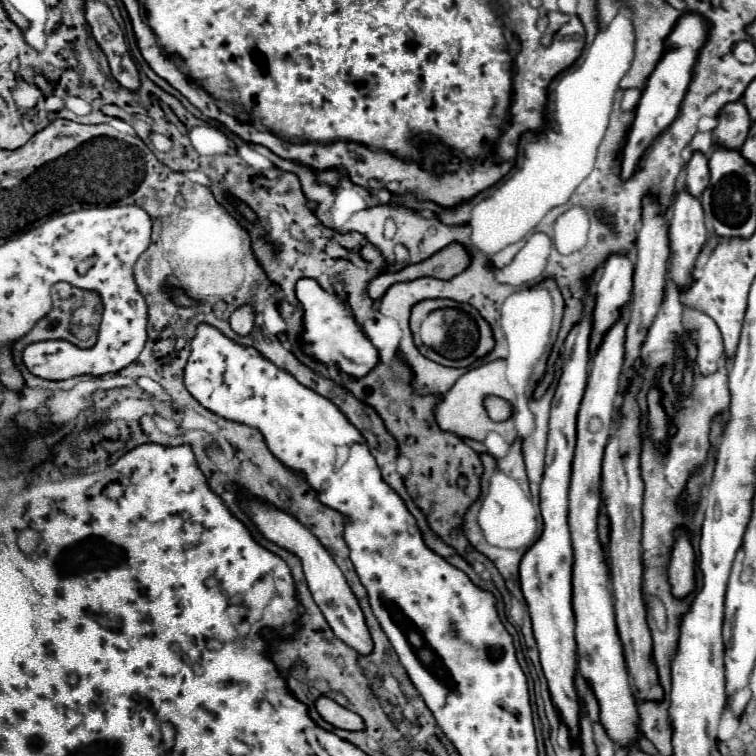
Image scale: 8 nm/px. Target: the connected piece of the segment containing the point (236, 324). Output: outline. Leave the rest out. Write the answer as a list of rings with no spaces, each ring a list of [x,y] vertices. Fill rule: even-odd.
[[[252,305],[238,307],[230,317],[230,325],[238,335],[248,335],[254,327],[254,307]]]

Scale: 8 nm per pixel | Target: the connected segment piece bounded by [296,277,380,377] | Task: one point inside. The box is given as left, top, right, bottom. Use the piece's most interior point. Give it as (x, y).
(332, 336)

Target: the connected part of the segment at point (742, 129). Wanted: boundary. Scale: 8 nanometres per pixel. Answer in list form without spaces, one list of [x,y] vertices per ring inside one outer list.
[[[742,101],[728,103],[718,113],[718,125],[712,131],[716,143],[726,149],[740,149],[750,131],[750,117]]]

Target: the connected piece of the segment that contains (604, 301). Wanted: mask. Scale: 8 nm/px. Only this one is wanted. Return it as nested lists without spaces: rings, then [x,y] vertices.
[[[612,255],[604,263],[602,277],[594,283],[594,311],[592,311],[592,335],[590,351],[596,351],[606,331],[620,319],[622,309],[632,297],[632,263],[628,255]]]

